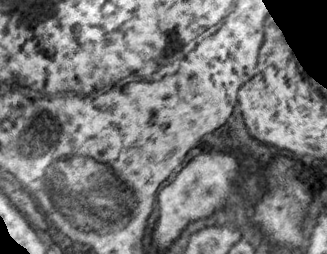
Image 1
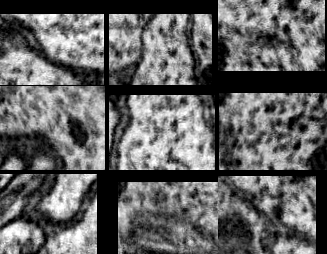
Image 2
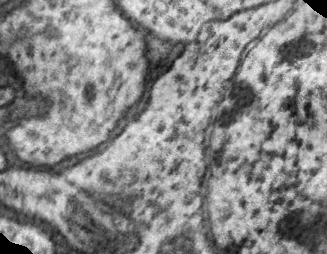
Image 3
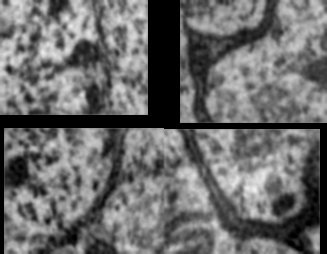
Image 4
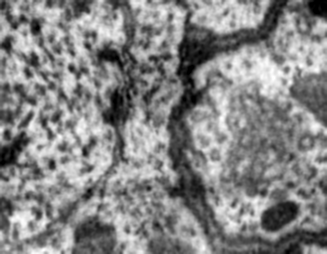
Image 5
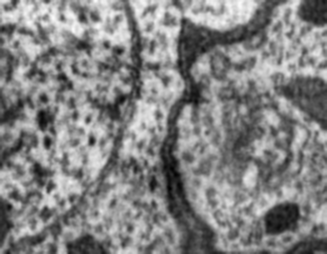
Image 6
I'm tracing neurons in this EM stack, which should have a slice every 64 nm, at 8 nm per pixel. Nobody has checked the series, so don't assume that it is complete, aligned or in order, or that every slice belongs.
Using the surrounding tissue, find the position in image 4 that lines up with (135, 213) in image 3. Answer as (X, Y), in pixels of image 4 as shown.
(157, 229)

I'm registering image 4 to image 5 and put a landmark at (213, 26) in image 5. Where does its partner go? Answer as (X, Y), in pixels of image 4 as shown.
(212, 23)

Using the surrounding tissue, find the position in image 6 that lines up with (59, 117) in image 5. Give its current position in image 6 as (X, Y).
(57, 118)

